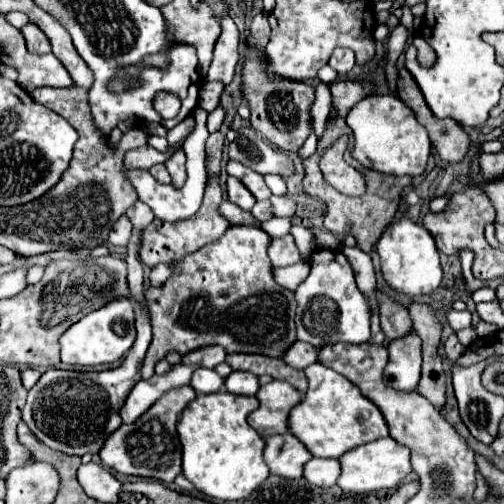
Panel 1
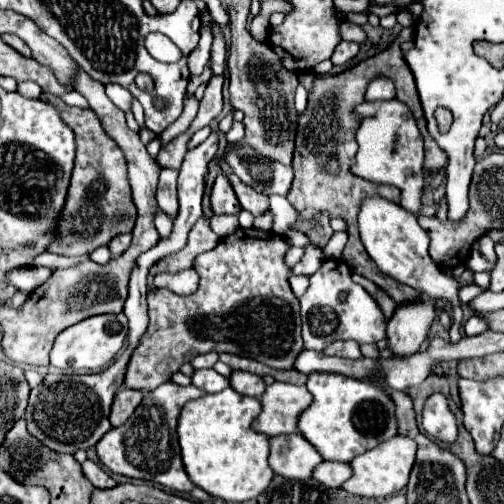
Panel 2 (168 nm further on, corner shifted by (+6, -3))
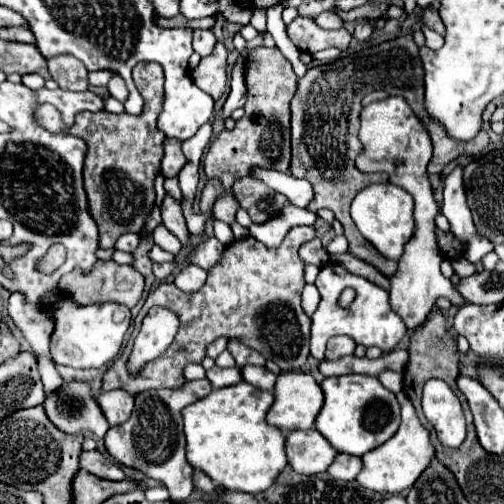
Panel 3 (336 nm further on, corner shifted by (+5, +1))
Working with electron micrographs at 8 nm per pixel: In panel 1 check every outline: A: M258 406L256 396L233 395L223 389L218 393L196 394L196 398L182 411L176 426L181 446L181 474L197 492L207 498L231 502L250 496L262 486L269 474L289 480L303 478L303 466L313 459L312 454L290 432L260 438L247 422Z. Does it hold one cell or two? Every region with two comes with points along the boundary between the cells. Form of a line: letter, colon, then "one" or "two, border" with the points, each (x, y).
A: two, border (265, 438), (262, 457), (269, 473)

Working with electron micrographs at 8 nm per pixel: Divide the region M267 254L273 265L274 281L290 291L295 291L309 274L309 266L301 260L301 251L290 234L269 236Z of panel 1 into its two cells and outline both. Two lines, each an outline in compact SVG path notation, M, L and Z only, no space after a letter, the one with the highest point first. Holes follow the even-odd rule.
M290 234L282 237L269 236L267 254L273 268L281 268L294 265L301 261L301 251L295 244L295 240Z
M301 260L294 265L273 268L274 281L290 291L295 291L300 282L303 282L309 274L309 266Z

